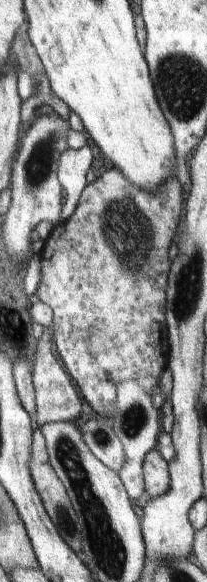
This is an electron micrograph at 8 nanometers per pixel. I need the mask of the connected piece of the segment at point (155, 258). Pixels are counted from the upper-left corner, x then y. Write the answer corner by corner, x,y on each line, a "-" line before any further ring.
118,169
102,171
92,185
82,189
74,213
66,219
66,223
54,225
50,237
44,241
44,247
38,253
40,281
32,299
42,301
52,309
54,347
58,349
68,377
78,387
80,397
88,403
98,419
110,421
114,415
118,385
124,381
136,381
148,395
152,395
152,389
160,383
160,373
168,365
170,345
166,329
166,285
170,261
166,253
170,239
182,227
178,225
182,223
182,209
182,187
176,175
172,175
162,187
144,193
128,183

